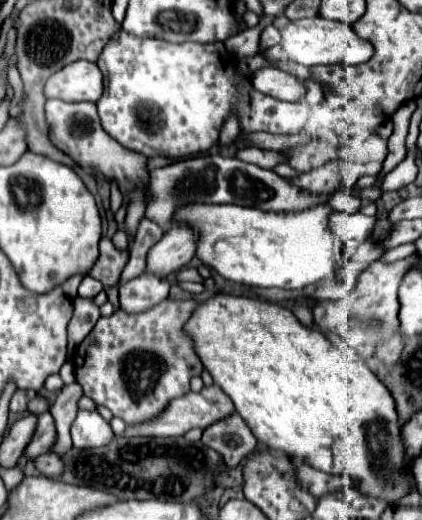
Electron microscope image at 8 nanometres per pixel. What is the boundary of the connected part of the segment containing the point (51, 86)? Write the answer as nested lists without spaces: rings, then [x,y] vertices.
[[[75,61],[47,79],[45,97],[63,101],[93,101],[103,95],[103,77],[97,63]]]

